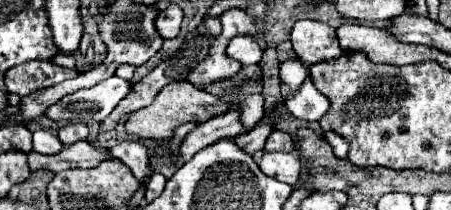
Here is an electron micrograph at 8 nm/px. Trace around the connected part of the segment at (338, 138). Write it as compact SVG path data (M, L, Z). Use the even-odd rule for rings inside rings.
M328 131L328 133L324 133L324 139L326 139L326 141L332 145L332 149L334 149L336 157L344 159L344 157L348 155L348 147L350 147L350 143L348 143L348 141L346 141L342 135Z

